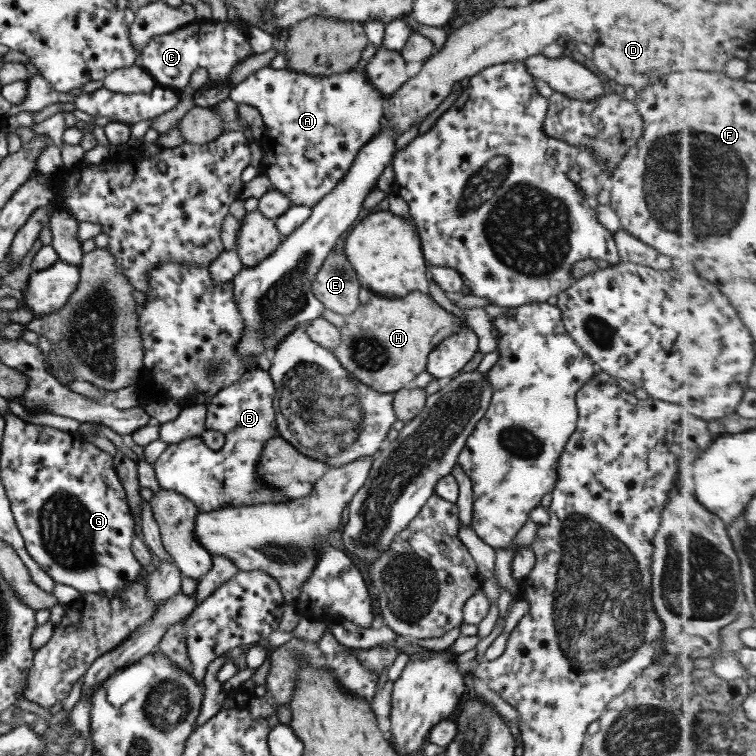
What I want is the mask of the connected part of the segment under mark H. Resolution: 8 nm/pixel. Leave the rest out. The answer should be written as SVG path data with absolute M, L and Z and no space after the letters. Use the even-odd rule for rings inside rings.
M369 292L368 298L366 304L360 304L351 315L345 317L345 324L338 327L341 344L331 352L348 374L358 381L360 387L369 386L381 394L397 392L409 386L411 380L425 370L427 355L437 343L451 335L457 327L467 326L461 318L445 312L433 299L421 292L405 294L401 298L385 298Z

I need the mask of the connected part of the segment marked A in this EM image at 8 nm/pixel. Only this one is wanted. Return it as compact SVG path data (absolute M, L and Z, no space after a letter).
M261 67L250 73L243 81L229 89L228 98L235 104L243 103L256 108L265 126L265 148L260 159L261 174L269 179L278 191L294 206L313 207L331 192L353 164L359 149L379 131L379 121L383 117L383 94L379 94L367 82L360 67L323 76L299 74L295 70Z

